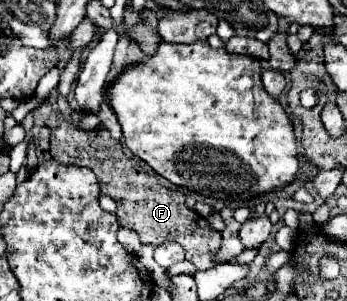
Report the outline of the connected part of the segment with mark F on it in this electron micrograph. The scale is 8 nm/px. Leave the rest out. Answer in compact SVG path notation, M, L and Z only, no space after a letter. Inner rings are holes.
M74 110L70 120L64 120L58 114L58 126L50 130L52 158L66 166L74 164L92 168L98 178L100 190L116 202L118 224L134 230L140 236L142 244L160 246L166 240L176 240L184 246L186 260L190 260L198 270L208 270L216 266L218 262L214 260L214 256L220 250L222 234L216 232L206 218L184 204L186 194L178 186L156 174L152 168L148 168L148 164L144 164L140 158L128 154L124 144L120 140L114 140L104 124L98 124L96 130L84 130L80 126L82 118L84 112L80 110Z

